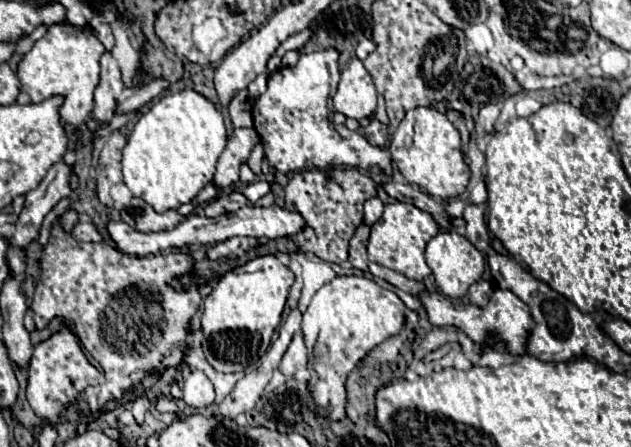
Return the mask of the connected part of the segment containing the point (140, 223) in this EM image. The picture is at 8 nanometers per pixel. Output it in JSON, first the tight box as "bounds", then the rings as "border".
{"bounds":[120,199,184,233],"border":[[[132,199],[122,211],[120,217],[124,223],[128,223],[132,229],[140,233],[158,233],[158,231],[170,231],[174,229],[184,217],[178,215],[178,211],[166,211],[156,213],[148,203],[142,199]]]}

